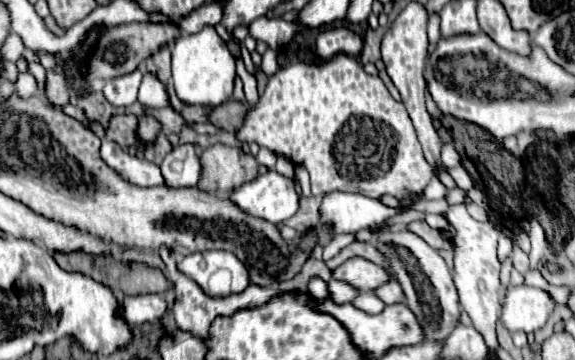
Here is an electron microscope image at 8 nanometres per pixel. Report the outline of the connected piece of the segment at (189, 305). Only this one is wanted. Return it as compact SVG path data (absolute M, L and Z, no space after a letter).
M175 272L175 276L171 276L173 284L175 284L175 294L177 294L177 300L173 304L173 314L175 314L175 322L177 322L177 328L181 330L189 330L193 332L195 336L199 338L205 338L207 336L207 330L213 322L215 316L229 316L233 314L235 310L239 308L247 308L247 306L261 306L265 304L271 296L279 294L279 290L271 290L271 288L263 288L263 286L255 286L251 284L243 294L233 294L233 296L227 296L227 298L211 298L207 294L203 294L203 290L199 288L197 282L193 282L191 278L187 278L185 274L181 272Z

